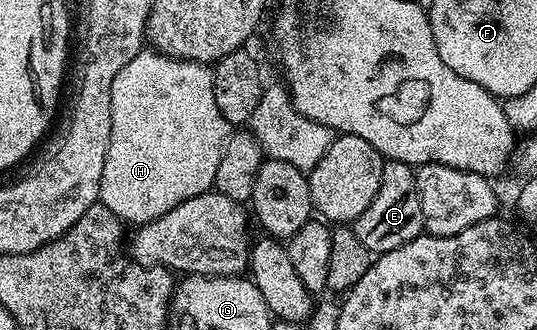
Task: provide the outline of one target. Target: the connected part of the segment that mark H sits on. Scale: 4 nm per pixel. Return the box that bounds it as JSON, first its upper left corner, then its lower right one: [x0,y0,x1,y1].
[100,50,231,225]

